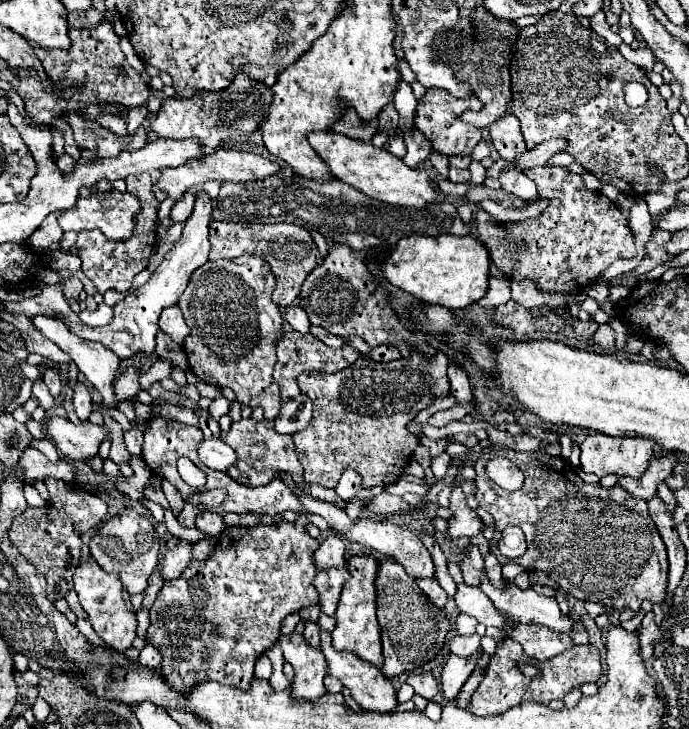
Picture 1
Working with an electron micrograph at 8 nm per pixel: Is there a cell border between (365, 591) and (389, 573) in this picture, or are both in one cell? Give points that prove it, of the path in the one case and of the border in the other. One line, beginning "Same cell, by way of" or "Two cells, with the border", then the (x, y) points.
Two cells, with the border (380, 561), (375, 584), (377, 589), (377, 620), (381, 627), (384, 656), (384, 664), (381, 668)

